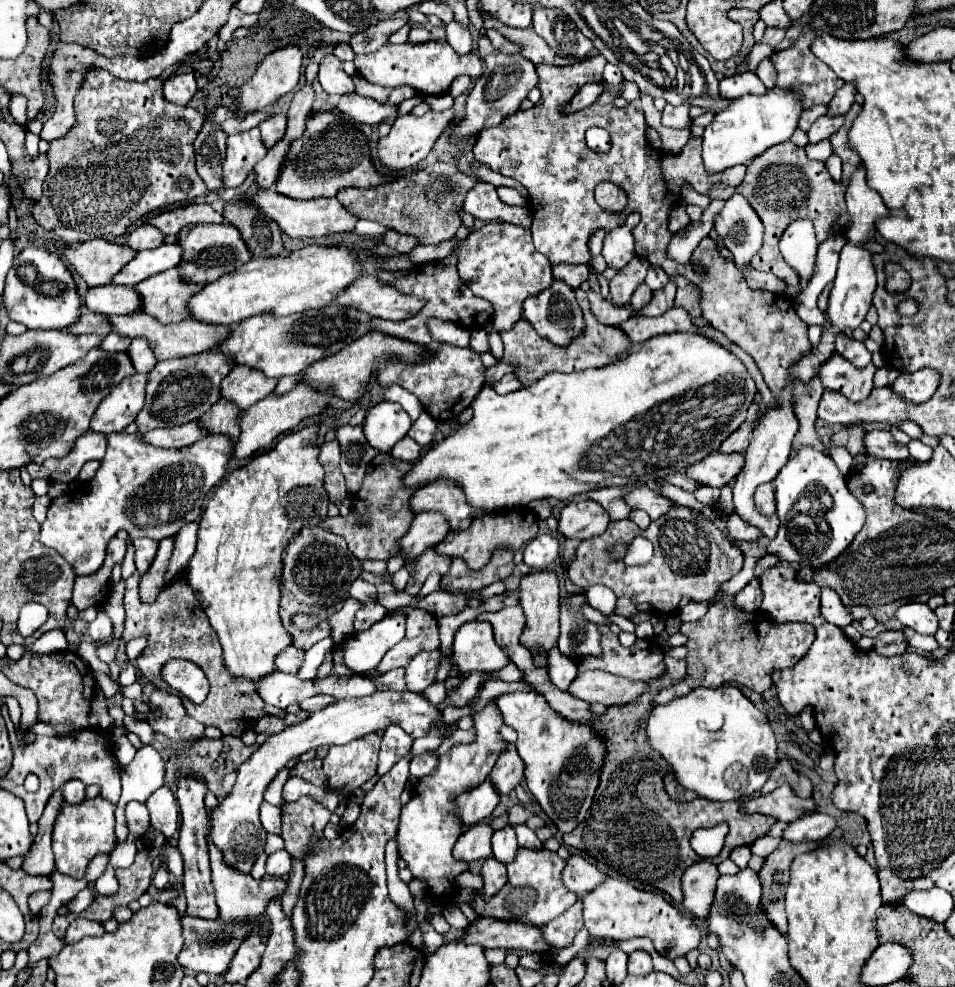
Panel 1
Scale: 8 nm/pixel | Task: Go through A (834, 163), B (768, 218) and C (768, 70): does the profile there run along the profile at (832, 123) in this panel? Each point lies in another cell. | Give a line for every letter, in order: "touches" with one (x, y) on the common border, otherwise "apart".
A: apart
B: touches (839, 127)
C: apart

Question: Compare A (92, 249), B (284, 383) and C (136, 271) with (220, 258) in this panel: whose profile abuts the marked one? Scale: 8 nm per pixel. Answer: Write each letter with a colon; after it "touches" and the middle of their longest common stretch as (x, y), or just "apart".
A: apart
B: apart
C: touches (183, 252)

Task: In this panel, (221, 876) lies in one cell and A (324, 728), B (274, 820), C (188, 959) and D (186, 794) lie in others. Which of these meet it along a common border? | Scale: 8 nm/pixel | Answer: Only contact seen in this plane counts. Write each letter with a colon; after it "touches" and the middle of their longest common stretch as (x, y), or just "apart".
A: touches (222, 856)
B: apart
C: touches (241, 919)
D: touches (211, 873)

